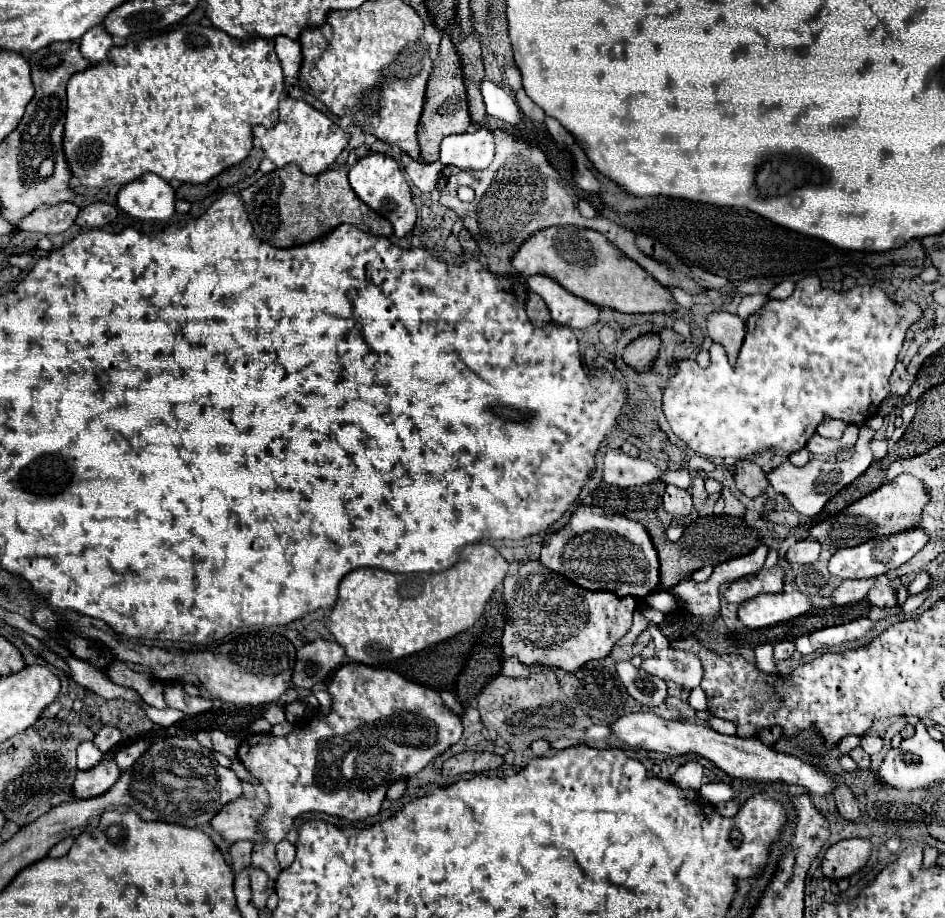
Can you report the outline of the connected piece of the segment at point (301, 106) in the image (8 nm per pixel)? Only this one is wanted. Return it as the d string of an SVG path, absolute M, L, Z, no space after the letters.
M285 99L279 103L279 121L273 129L257 125L253 127L253 135L261 141L265 157L271 159L277 167L295 163L305 175L323 173L349 143L349 133L337 127L325 113L313 109L305 101L295 99Z

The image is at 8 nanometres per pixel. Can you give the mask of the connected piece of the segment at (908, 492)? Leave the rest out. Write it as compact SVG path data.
M899 475L893 481L883 483L877 491L869 493L867 497L845 507L839 515L833 515L827 521L817 523L811 529L811 539L831 547L833 551L841 547L855 547L869 539L899 533L913 525L919 525L919 515L925 503L927 503L927 491L923 491L923 483L919 483L919 479L915 479L913 475Z

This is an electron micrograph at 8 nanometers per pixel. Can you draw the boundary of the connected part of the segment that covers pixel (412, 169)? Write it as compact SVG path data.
M407 155L403 157L403 165L405 165L405 171L407 171L407 177L423 193L431 193L435 189L435 171L443 171L441 161L421 163L421 161L411 161Z

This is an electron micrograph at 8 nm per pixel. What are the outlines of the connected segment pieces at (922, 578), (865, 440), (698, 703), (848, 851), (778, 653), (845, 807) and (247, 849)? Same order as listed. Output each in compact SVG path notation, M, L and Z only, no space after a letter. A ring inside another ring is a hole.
M921 571L921 573L913 579L913 583L909 585L909 589L907 589L907 591L909 591L909 597L911 597L911 595L919 595L919 593L923 593L927 585L929 585L929 575Z
M861 427L859 439L857 439L857 443L855 443L857 449L855 449L853 457L847 459L847 461L831 463L831 461L817 461L817 459L813 459L813 461L809 461L805 467L795 467L795 465L791 465L791 463L787 461L787 463L779 465L777 469L773 469L771 473L767 473L767 479L769 479L771 487L773 487L777 493L785 495L785 497L791 501L791 505L793 505L793 509L795 509L797 513L807 515L807 517L815 517L815 515L825 507L825 503L827 503L833 495L837 495L843 487L847 487L849 483L853 483L853 481L873 463L873 453L871 453L871 449L869 449L869 441L871 441L873 435L875 435L873 429Z
M697 687L697 689L691 691L691 695L689 695L689 705L691 705L693 709L697 709L697 711L703 711L703 709L705 709L705 691L703 691L701 687Z
M845 839L831 845L823 857L821 869L829 881L839 881L855 875L865 867L871 855L869 839Z
M781 641L781 643L777 643L775 645L775 659L777 661L785 661L785 659L789 659L791 655L793 655L793 651L795 651L795 645L793 645L793 641Z
M837 785L833 795L835 795L835 803L837 803L837 809L839 809L841 817L847 819L847 821L855 821L859 817L859 805L857 805L853 793L847 787Z
M237 841L229 847L231 859L233 859L233 871L241 871L251 863L251 853L253 853L253 843L251 841Z

